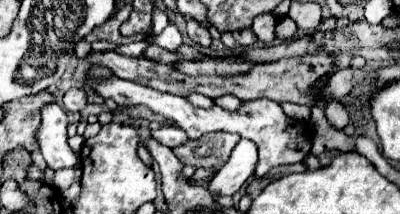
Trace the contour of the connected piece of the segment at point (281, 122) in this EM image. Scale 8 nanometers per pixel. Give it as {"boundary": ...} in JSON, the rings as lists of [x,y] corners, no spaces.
{"boundary":[[[110,77],[110,79],[98,81],[98,83],[94,81],[94,91],[98,95],[102,95],[104,99],[112,97],[118,105],[146,105],[152,113],[162,115],[164,119],[172,119],[178,127],[182,127],[188,133],[190,139],[198,139],[210,131],[232,131],[244,139],[254,141],[260,151],[260,169],[256,169],[256,173],[254,173],[256,177],[264,177],[270,169],[274,169],[278,165],[300,163],[308,155],[310,145],[312,145],[310,125],[290,119],[282,111],[280,103],[268,101],[268,99],[244,101],[238,111],[226,111],[218,105],[214,105],[212,109],[200,109],[200,107],[194,107],[192,103],[188,103],[182,96],[154,91],[146,85],[136,85],[134,81],[124,81],[118,77]]]}

